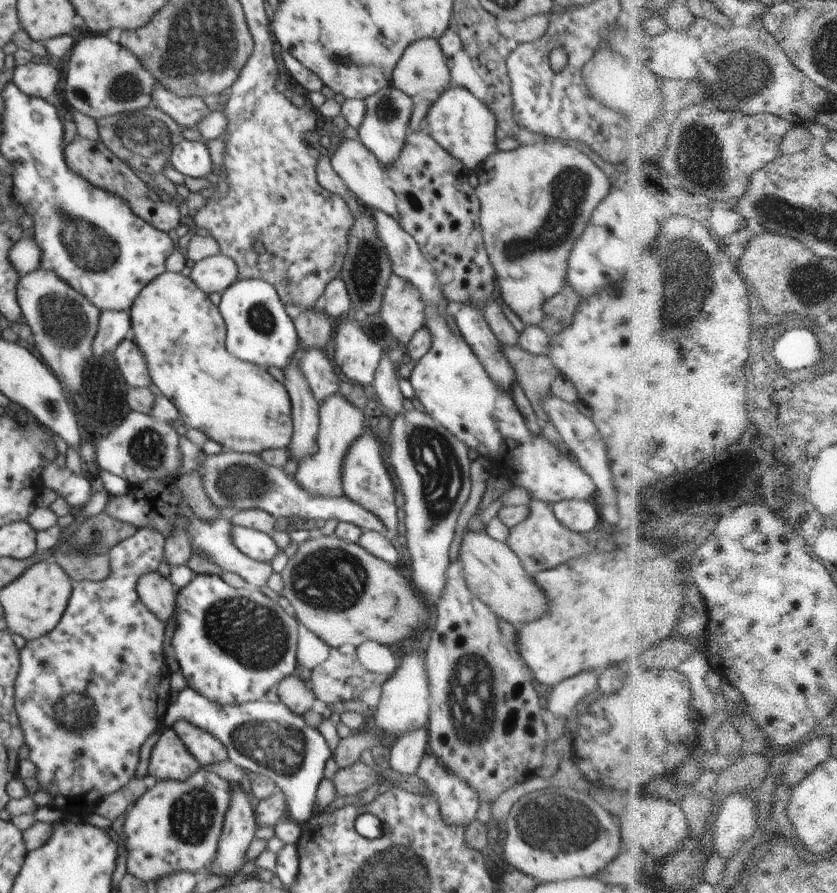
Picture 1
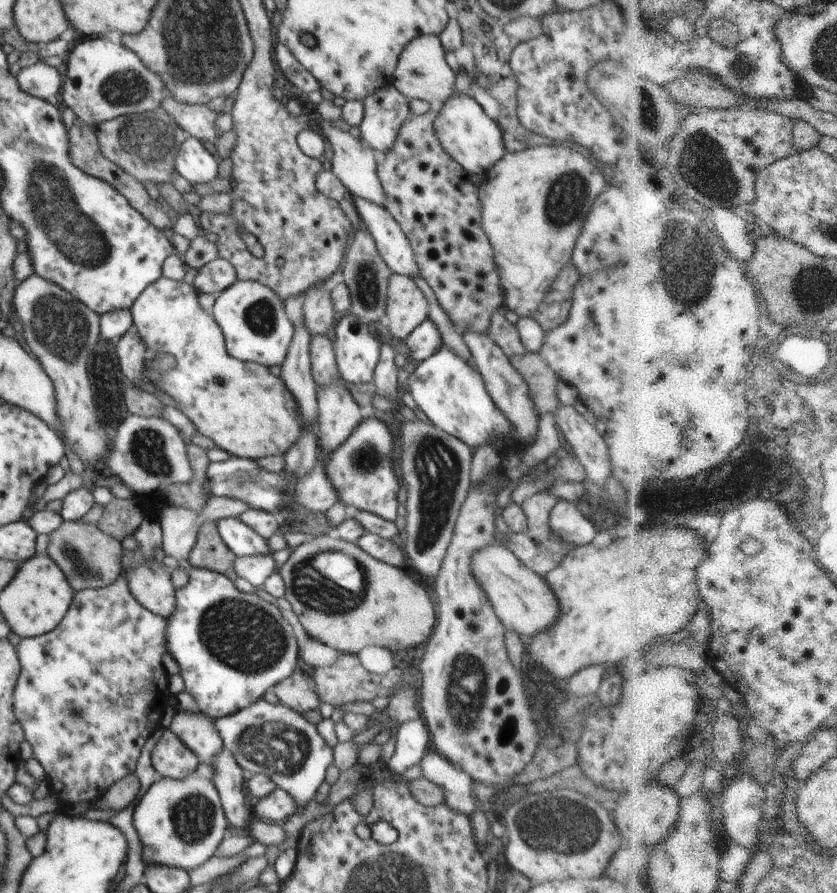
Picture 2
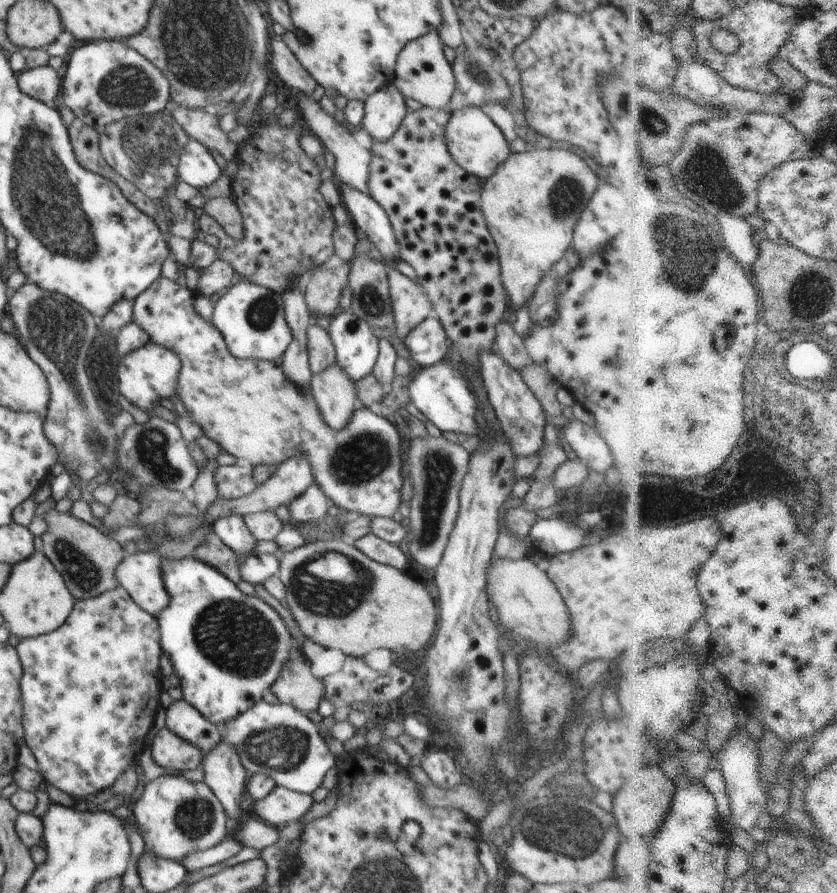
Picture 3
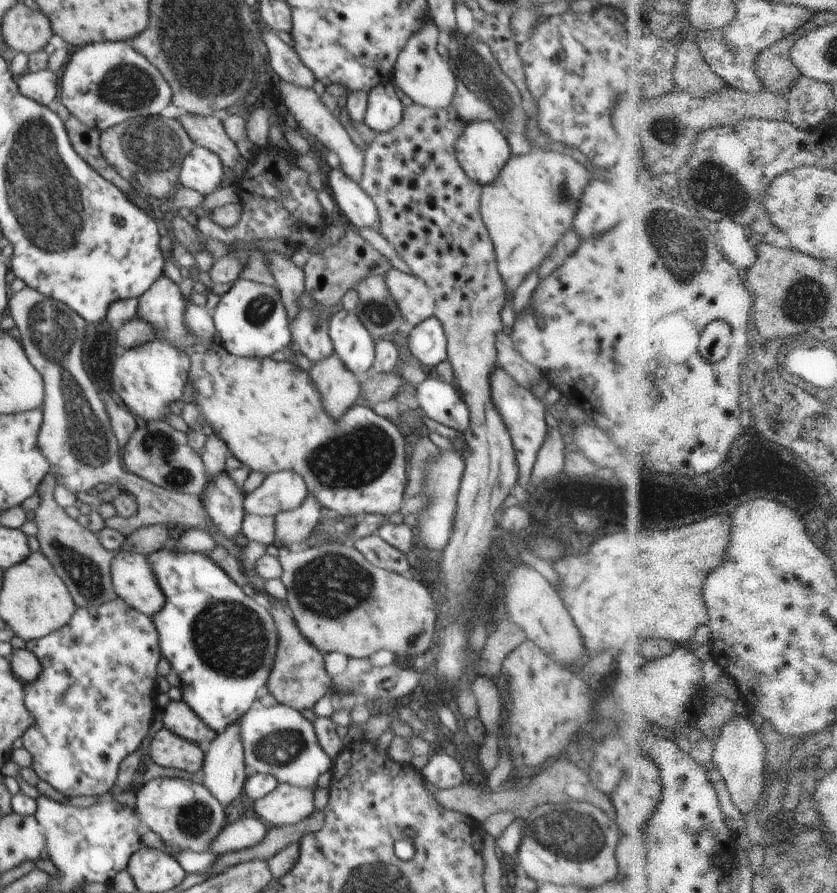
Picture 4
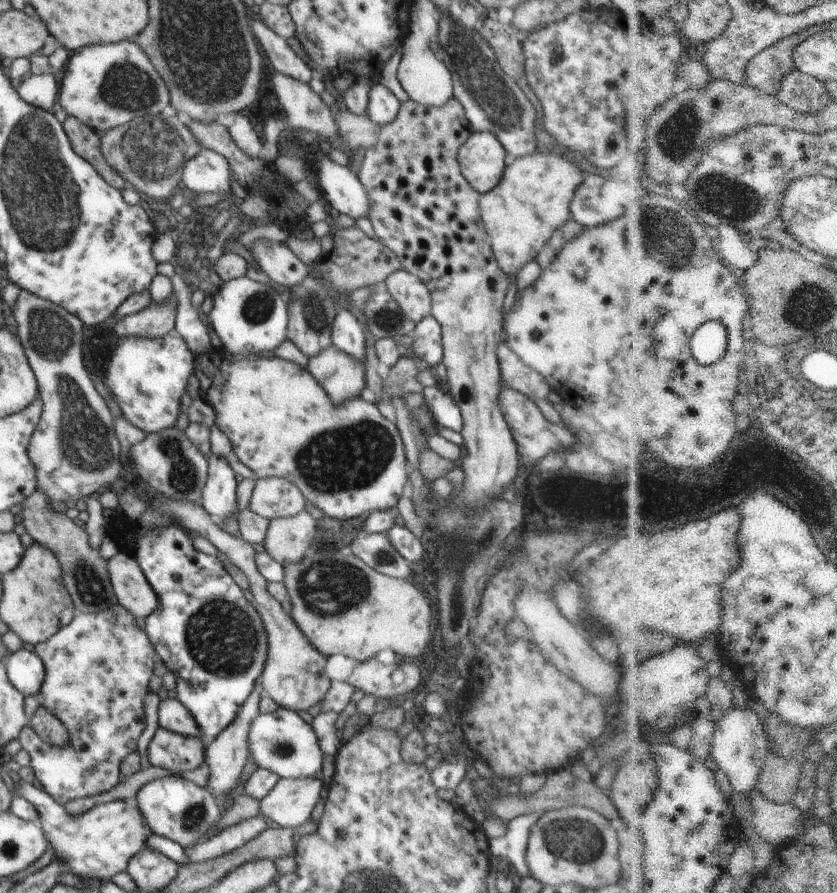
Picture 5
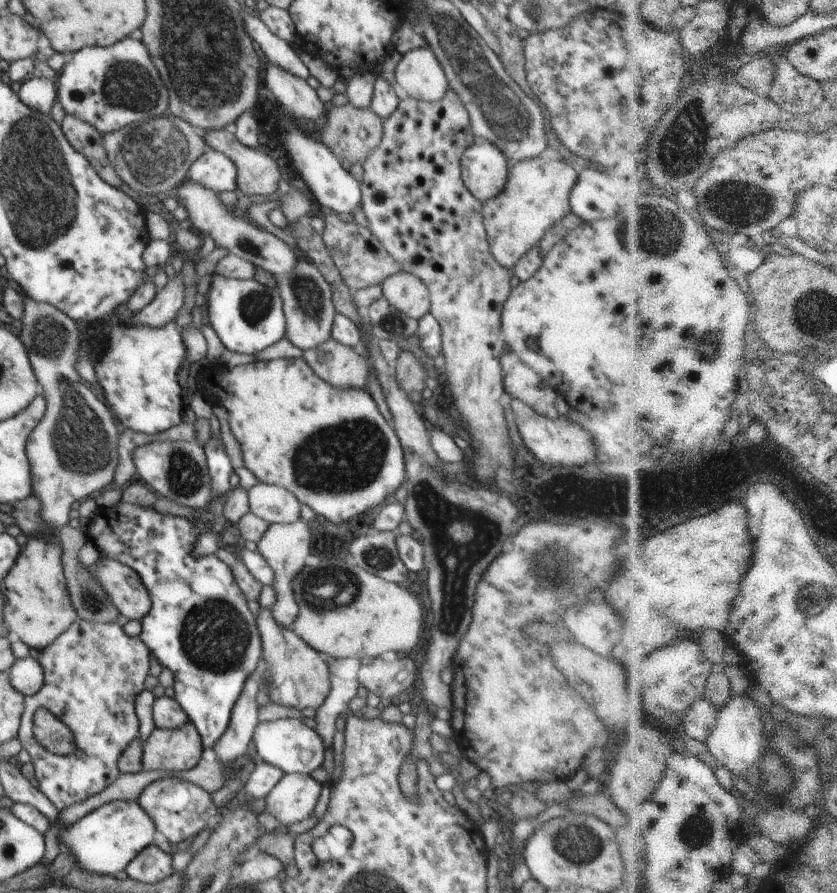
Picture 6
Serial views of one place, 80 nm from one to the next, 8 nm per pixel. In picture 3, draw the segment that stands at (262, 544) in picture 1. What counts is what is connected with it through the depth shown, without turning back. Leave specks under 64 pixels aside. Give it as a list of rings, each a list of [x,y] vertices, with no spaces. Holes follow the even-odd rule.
[[[220,516],[214,520],[212,530],[238,557],[246,553],[249,553],[249,558],[253,557],[258,540],[252,536],[242,516]]]

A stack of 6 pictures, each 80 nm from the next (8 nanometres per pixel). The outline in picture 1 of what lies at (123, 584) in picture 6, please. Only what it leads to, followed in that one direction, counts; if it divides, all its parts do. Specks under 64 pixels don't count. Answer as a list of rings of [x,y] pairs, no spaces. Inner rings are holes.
[[[157,569],[143,574],[135,587],[144,606],[161,621],[167,622],[173,616],[178,588],[170,581],[166,571]]]

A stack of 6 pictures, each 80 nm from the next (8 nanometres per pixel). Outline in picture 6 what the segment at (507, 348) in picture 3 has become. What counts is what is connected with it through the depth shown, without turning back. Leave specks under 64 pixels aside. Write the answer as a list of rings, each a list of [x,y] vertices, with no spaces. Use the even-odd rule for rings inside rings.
[[[506,350],[501,356],[501,367],[505,391],[512,399],[524,402],[538,414],[553,421],[559,416],[554,405],[558,398],[555,387],[548,381],[544,382],[519,356]]]

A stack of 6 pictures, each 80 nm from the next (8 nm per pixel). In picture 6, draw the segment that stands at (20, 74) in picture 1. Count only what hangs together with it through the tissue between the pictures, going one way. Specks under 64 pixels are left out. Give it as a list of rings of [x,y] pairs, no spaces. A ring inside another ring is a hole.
[[[30,76],[21,83],[17,95],[26,107],[48,116],[51,116],[52,105],[57,100],[53,81],[44,77]]]

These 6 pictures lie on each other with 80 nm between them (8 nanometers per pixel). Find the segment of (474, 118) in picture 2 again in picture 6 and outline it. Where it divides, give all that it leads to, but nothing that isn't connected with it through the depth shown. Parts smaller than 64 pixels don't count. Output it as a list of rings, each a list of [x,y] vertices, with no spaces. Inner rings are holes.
[[[490,141],[474,142],[463,152],[461,173],[464,186],[480,202],[498,197],[509,177],[510,163]]]

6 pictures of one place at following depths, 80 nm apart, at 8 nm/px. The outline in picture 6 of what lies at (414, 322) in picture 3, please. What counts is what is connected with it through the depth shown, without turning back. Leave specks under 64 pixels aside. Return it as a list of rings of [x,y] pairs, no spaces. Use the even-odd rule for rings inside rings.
[[[398,271],[380,285],[383,297],[400,312],[418,320],[431,309],[428,287],[417,275]]]

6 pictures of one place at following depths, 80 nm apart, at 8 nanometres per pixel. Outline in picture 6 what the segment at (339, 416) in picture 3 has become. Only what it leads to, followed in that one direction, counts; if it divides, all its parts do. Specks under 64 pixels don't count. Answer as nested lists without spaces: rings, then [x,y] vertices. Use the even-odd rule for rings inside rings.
[[[330,337],[317,347],[302,352],[308,366],[328,384],[345,389],[352,387],[366,388],[369,381],[370,362],[360,349],[343,345]]]

